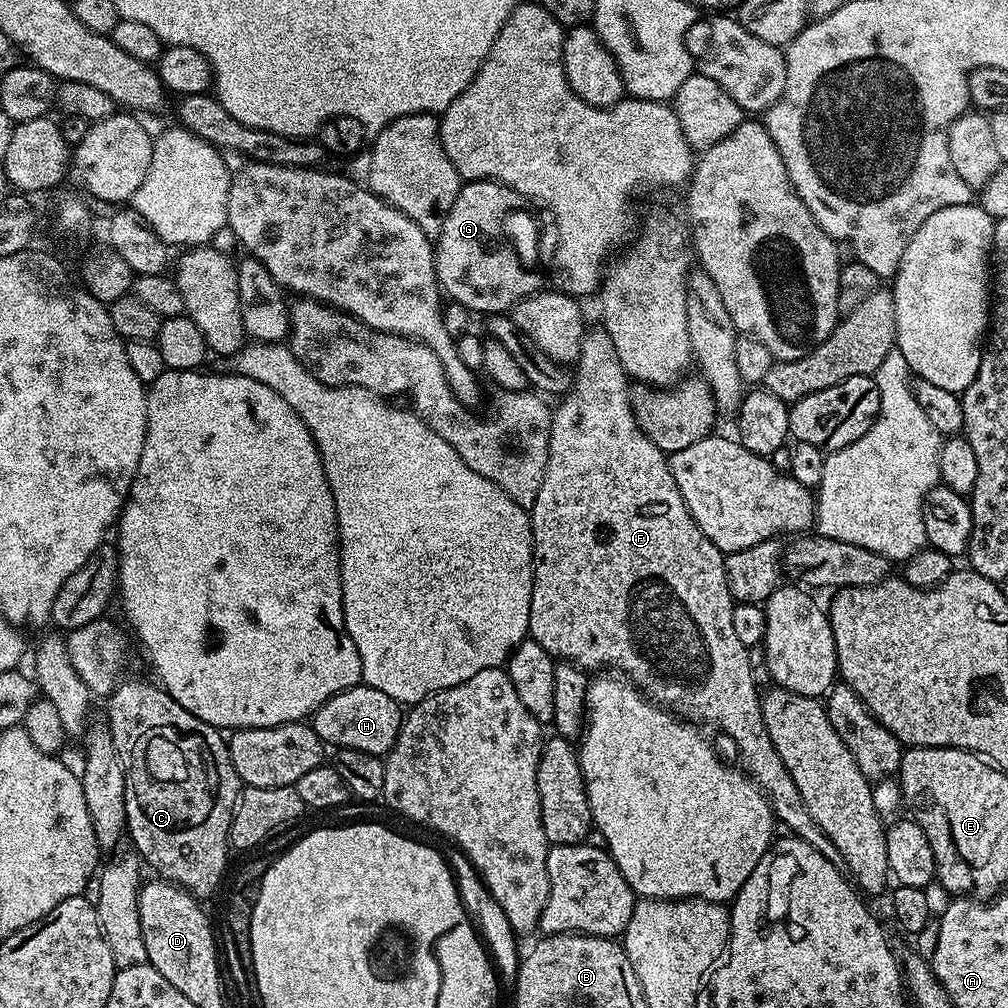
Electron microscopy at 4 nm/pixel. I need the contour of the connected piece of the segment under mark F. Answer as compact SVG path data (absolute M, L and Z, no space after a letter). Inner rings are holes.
M596 326L596 328L587 329L583 336L581 349L579 350L579 358L574 365L574 377L571 381L570 389L559 399L560 404L553 409L550 426L550 446L548 447L548 465L546 466L546 474L542 478L542 486L538 490L538 498L534 502L534 506L530 510L530 519L532 521L532 597L530 598L530 622L528 623L528 636L534 642L538 642L538 646L542 646L542 650L546 650L554 658L559 658L561 661L569 664L576 664L579 668L585 670L593 670L592 668L600 668L596 670L615 670L621 677L627 678L631 684L640 689L641 693L647 699L651 700L653 704L665 709L671 710L675 715L679 716L681 720L689 722L695 722L697 725L705 726L709 724L712 728L717 728L720 732L725 732L730 739L736 743L736 752L740 755L740 761L738 761L739 767L743 771L747 772L748 777L757 784L764 791L764 796L768 800L769 806L772 808L772 815L776 817L777 821L781 825L784 824L789 828L791 835L797 840L806 842L810 846L814 846L814 850L818 850L818 854L822 854L829 860L835 868L844 868L844 859L842 854L838 854L838 846L834 846L834 842L830 842L830 838L826 838L826 834L822 834L822 826L818 826L818 822L814 822L813 816L810 815L810 810L806 810L806 802L802 802L802 794L798 794L798 786L794 786L794 778L790 778L790 770L786 770L786 766L782 766L782 758L778 758L778 750L774 750L774 742L770 742L770 734L766 734L766 722L762 718L762 710L760 705L762 703L761 693L756 693L756 680L752 677L752 660L750 657L750 650L746 646L742 646L742 642L737 637L734 630L734 614L732 613L732 605L734 603L732 595L730 594L730 586L726 582L726 566L724 565L725 553L718 550L718 546L714 546L714 542L710 542L710 538L706 538L706 534L702 534L702 530L698 530L698 526L694 522L694 518L690 514L690 510L686 506L686 502L682 498L682 494L678 490L678 486L674 482L674 474L670 474L670 466L668 465L668 456L658 446L654 446L654 442L650 442L646 438L644 432L637 424L637 420L634 418L632 407L629 402L629 387L630 378L625 371L624 367L618 360L618 352L614 347L614 342L611 341L610 336L603 327Z

